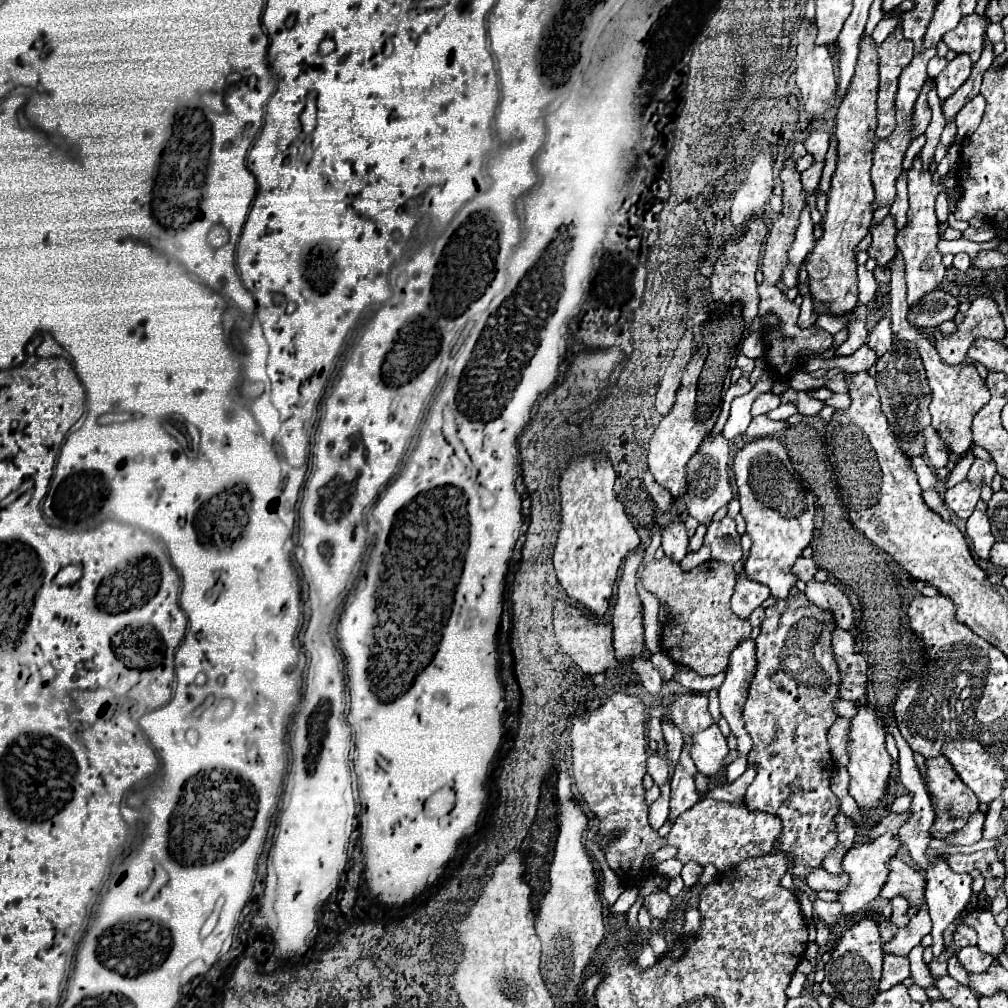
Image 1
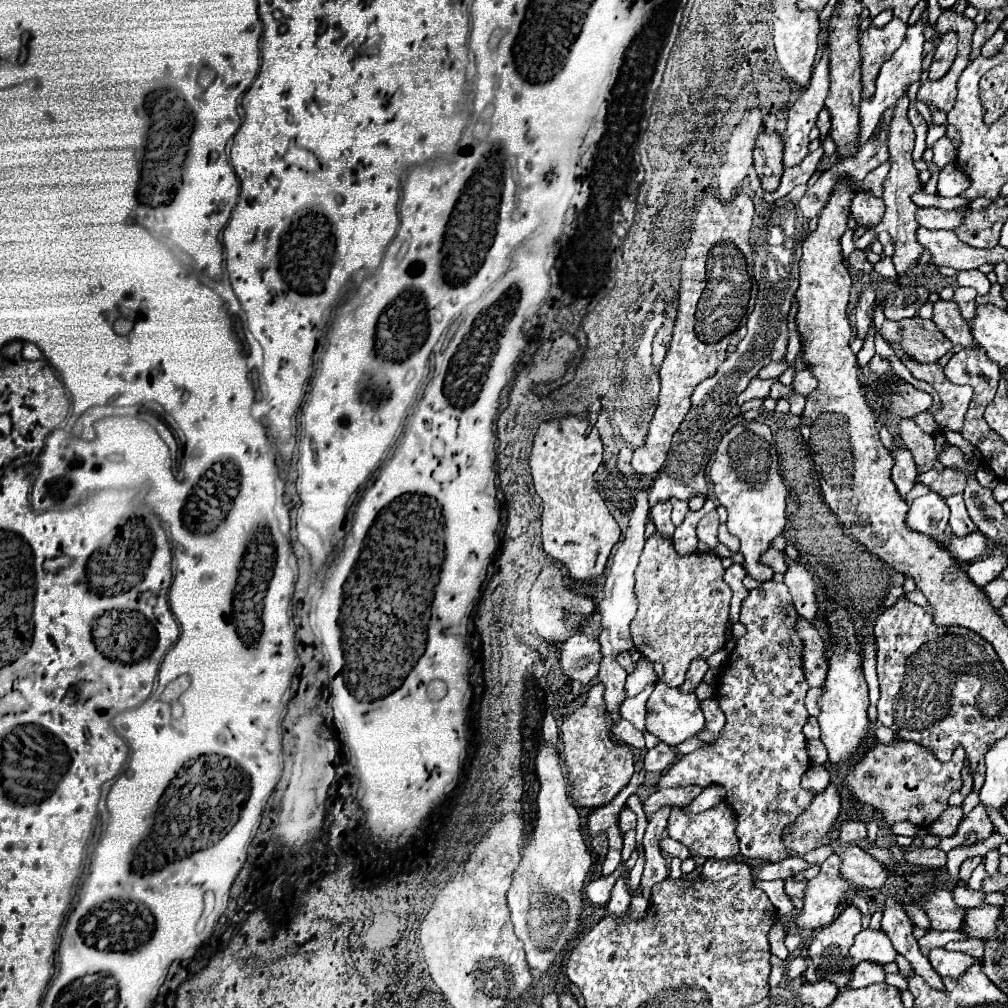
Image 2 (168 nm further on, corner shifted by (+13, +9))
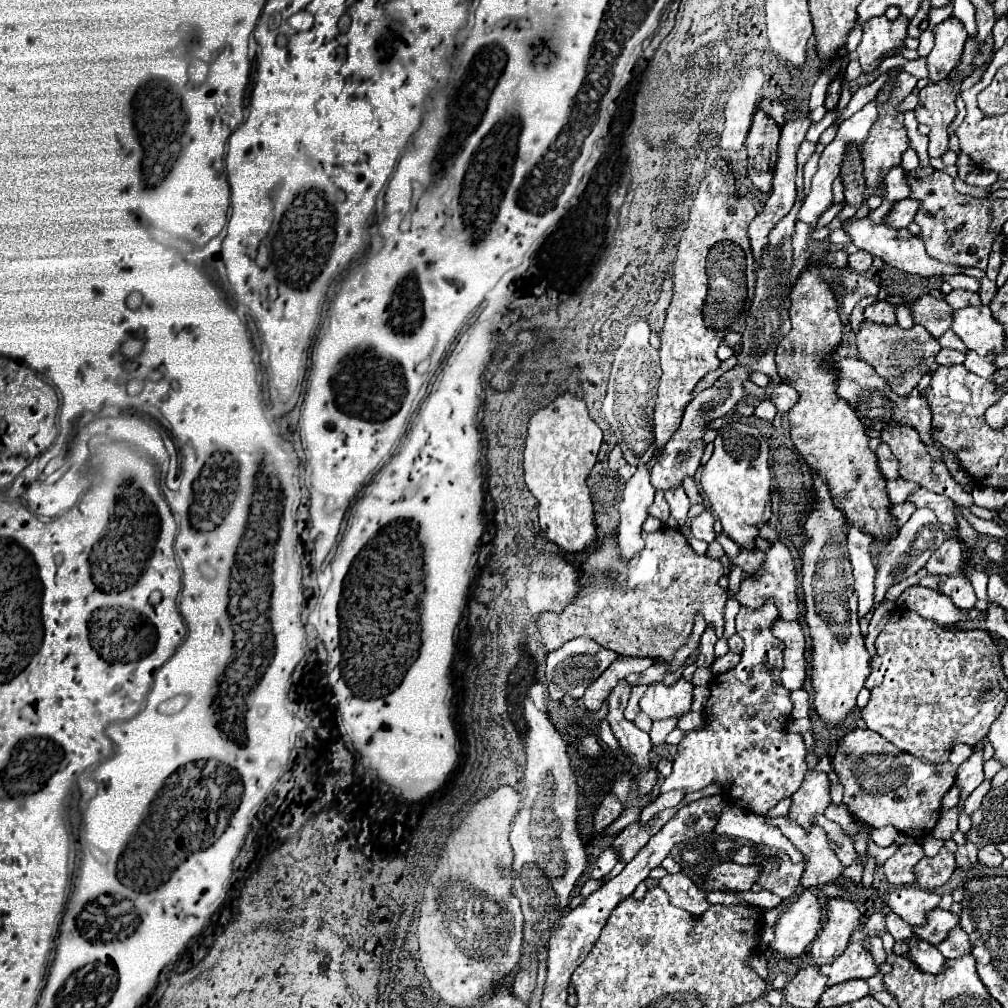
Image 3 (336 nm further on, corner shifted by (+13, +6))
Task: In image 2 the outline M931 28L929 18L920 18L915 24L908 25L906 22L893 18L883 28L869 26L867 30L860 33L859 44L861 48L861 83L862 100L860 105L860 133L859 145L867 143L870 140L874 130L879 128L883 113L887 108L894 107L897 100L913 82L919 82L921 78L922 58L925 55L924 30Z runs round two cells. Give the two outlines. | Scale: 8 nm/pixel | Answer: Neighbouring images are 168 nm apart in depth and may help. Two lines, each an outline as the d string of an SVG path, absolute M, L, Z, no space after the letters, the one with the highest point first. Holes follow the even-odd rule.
M893 18L883 28L869 26L860 33L862 97L872 98L881 65L903 43L908 24Z
M920 18L915 24L908 25L906 30L906 35L903 40L903 43L899 45L899 48L892 53L891 57L881 65L879 74L876 77L876 89L872 98L868 99L862 97L860 105L860 133L859 133L859 145L867 143L867 140L870 140L874 130L879 128L880 121L882 121L883 113L887 111L887 108L894 107L897 103L897 100L907 89L913 84L913 82L919 82L921 78L921 71L924 69L921 67L922 58L925 55L924 46L925 38L924 30L926 28L931 28L931 22L929 18Z

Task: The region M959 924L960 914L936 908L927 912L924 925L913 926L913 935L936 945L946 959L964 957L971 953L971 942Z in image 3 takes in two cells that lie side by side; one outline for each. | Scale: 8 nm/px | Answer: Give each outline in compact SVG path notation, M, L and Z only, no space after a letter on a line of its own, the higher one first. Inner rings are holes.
M936 908L927 912L924 925L913 926L913 935L927 943L939 945L950 934L950 930L959 924L960 914Z
M955 926L954 930L950 930L947 938L942 943L936 945L937 950L945 956L946 959L954 959L964 957L971 953L971 942L961 926Z

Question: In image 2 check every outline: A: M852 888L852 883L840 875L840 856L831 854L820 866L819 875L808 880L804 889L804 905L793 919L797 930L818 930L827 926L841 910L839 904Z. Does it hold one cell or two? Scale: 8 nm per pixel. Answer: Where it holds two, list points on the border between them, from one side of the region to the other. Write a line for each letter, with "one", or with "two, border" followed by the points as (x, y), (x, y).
A: one

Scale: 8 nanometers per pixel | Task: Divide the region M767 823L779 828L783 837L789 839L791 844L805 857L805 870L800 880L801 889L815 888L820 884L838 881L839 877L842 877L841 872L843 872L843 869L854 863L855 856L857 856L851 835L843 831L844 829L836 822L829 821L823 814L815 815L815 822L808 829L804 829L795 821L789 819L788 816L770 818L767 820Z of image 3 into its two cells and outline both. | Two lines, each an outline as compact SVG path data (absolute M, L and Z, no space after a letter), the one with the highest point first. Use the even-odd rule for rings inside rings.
M823 814L815 815L815 823L825 831L827 839L834 846L835 855L844 867L854 863L857 856L854 840L836 822L829 821Z
M788 816L768 819L767 823L779 828L781 834L805 857L805 870L801 876L801 889L815 888L820 884L838 881L845 867L837 859L834 846L815 822L804 829Z

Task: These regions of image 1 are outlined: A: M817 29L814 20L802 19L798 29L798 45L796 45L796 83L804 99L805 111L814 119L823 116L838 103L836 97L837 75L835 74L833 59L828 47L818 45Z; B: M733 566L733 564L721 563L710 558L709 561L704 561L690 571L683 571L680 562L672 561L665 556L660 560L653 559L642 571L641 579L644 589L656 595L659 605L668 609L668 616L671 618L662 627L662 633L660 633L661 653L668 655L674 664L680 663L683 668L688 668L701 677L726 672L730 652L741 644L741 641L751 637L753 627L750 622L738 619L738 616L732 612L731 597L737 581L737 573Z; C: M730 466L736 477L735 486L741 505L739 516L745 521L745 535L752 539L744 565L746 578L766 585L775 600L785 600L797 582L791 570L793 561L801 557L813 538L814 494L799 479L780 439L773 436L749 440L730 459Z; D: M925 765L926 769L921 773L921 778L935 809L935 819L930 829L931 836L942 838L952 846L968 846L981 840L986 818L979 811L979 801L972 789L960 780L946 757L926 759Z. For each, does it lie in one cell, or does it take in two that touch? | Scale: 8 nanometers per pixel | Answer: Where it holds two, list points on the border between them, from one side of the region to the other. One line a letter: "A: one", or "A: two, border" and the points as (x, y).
A: one
B: one
C: one
D: two, border (978, 811), (974, 811), (963, 826), (942, 838)

